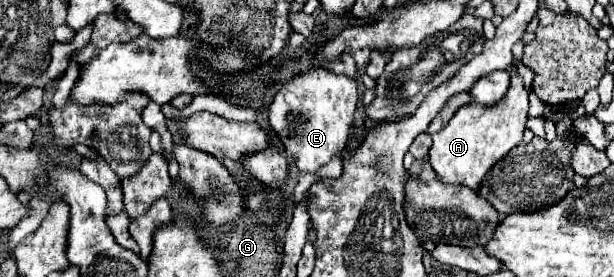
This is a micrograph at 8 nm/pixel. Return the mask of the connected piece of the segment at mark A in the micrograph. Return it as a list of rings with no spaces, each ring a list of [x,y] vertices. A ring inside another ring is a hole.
[[[511,66],[509,74],[511,74],[509,90],[497,104],[493,106],[483,106],[477,102],[465,104],[455,112],[455,116],[441,130],[441,134],[433,136],[429,162],[441,182],[461,184],[471,190],[477,190],[489,166],[501,160],[511,148],[515,148],[523,140],[523,130],[529,110],[529,88],[523,86],[523,80],[517,74],[515,66]]]

